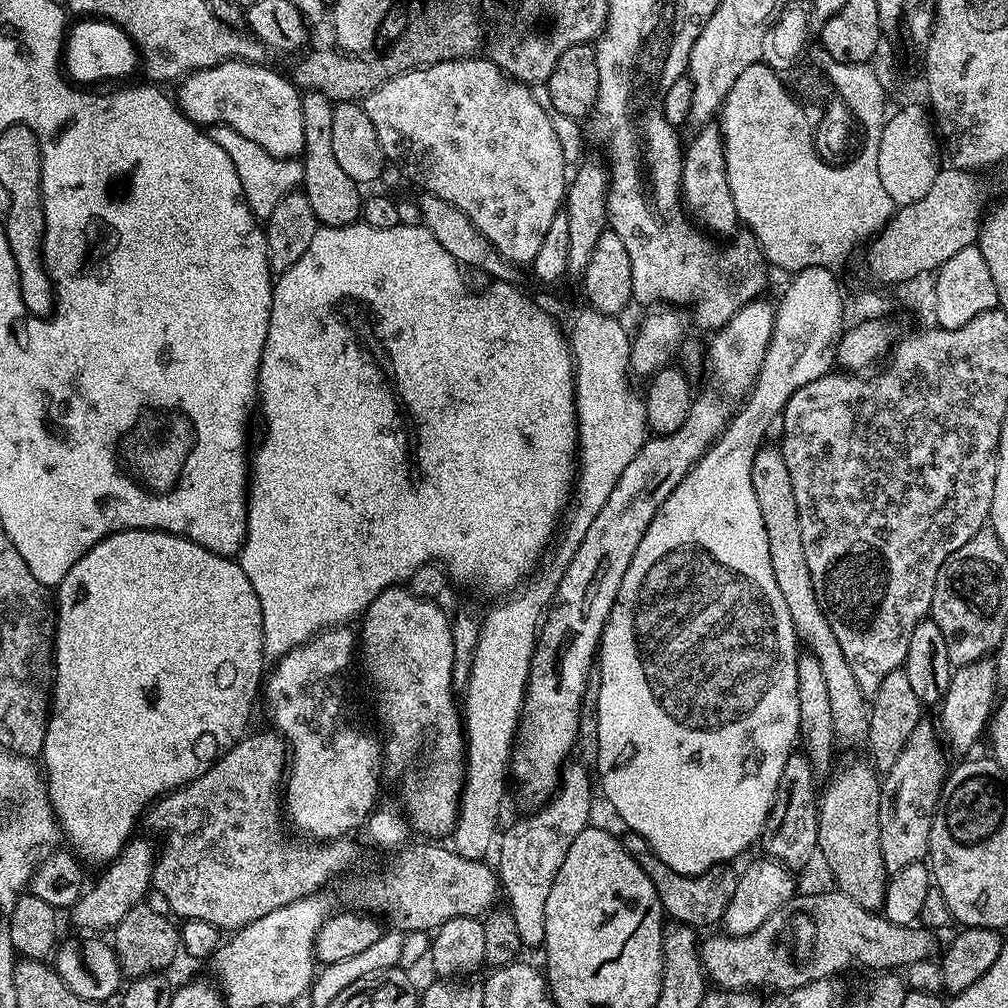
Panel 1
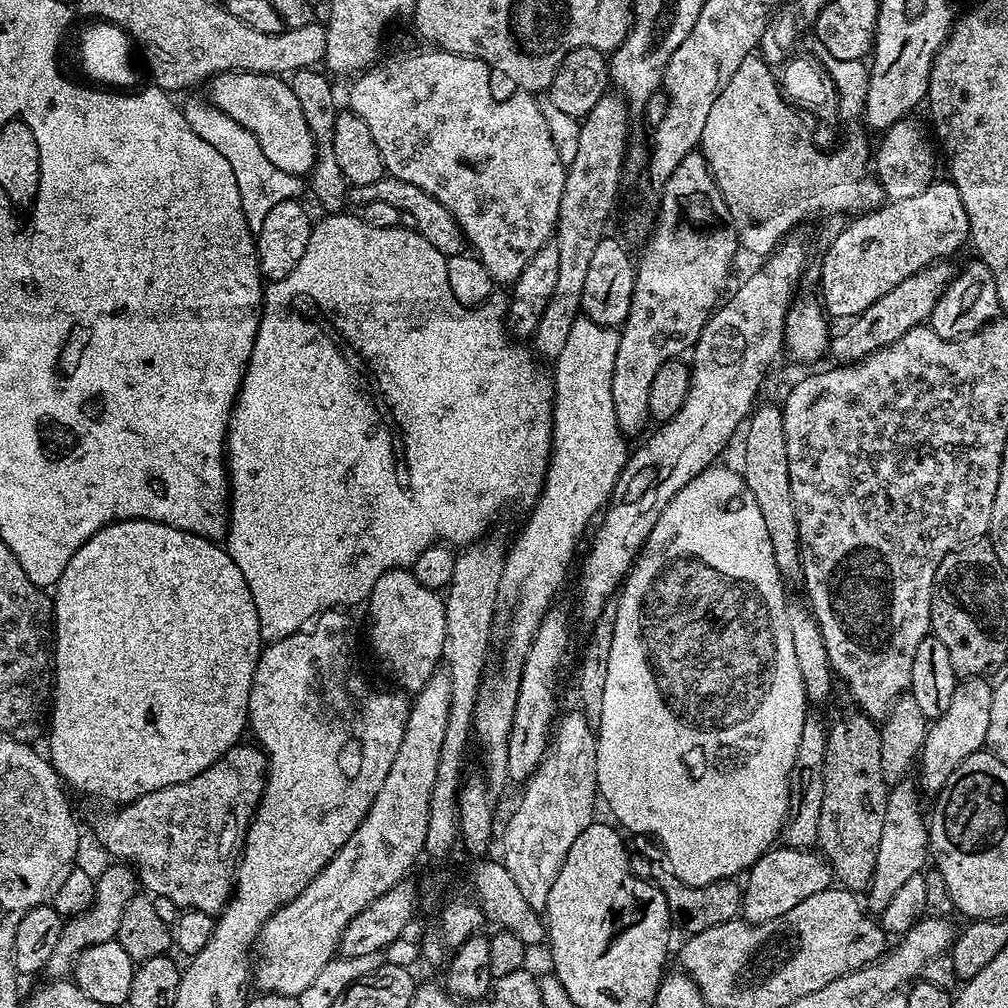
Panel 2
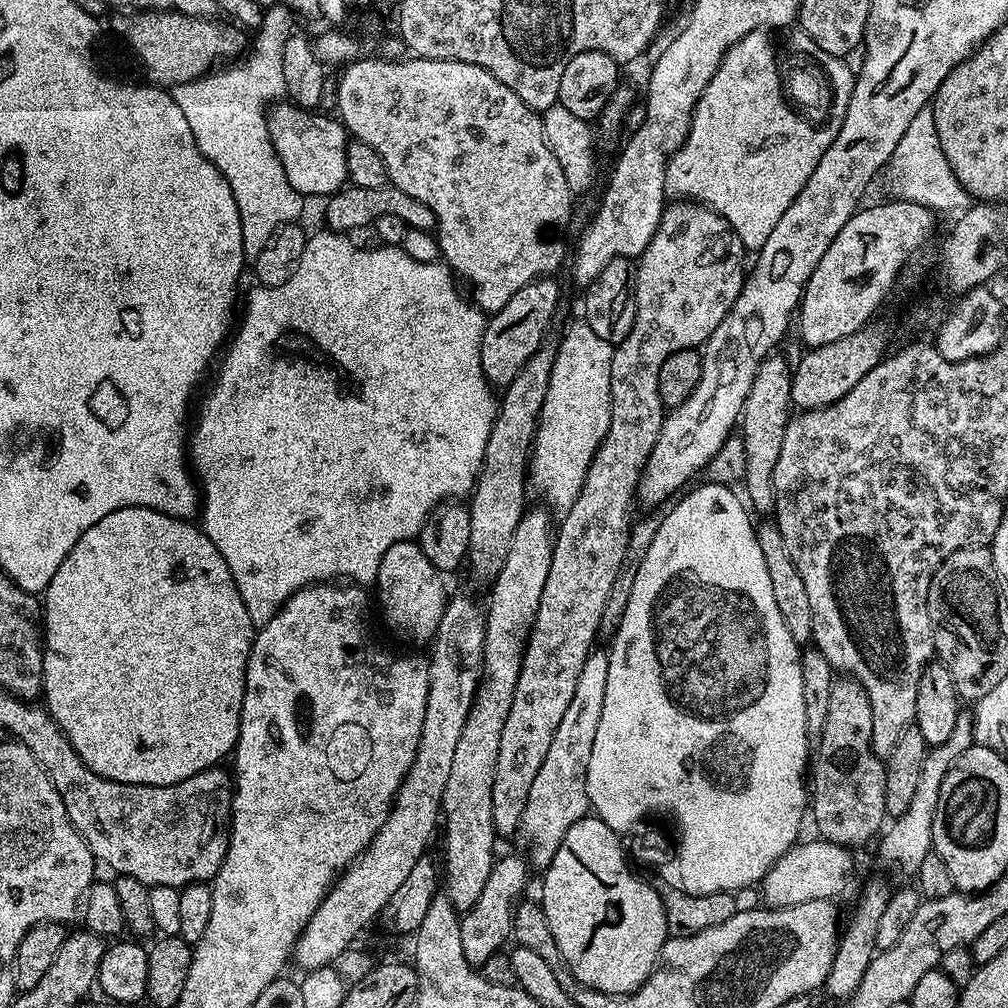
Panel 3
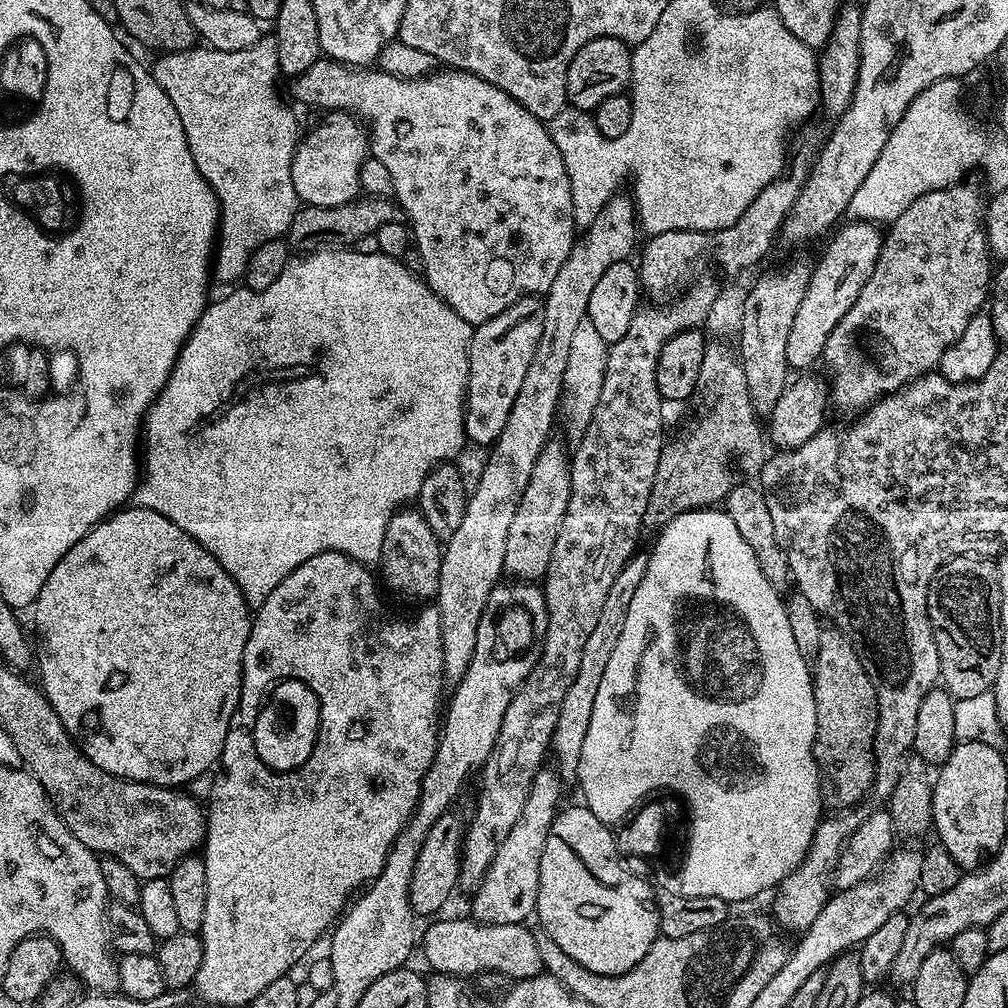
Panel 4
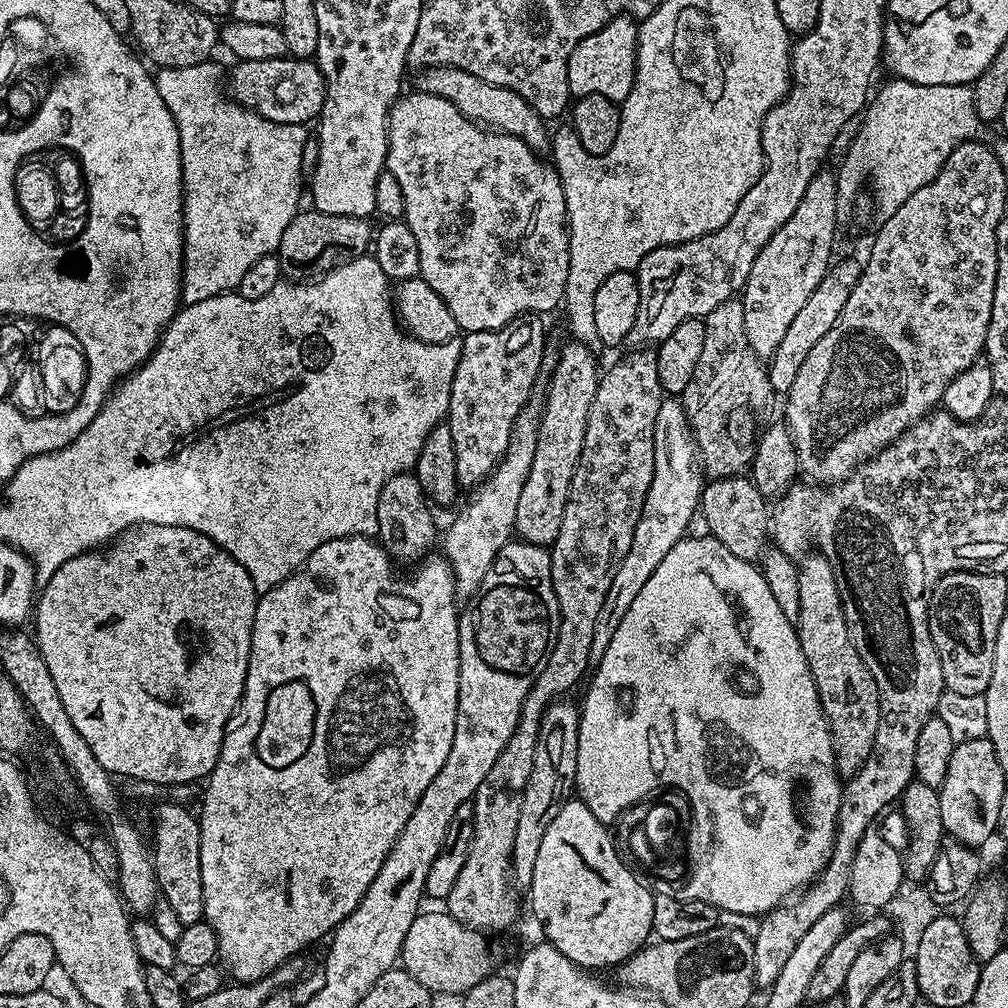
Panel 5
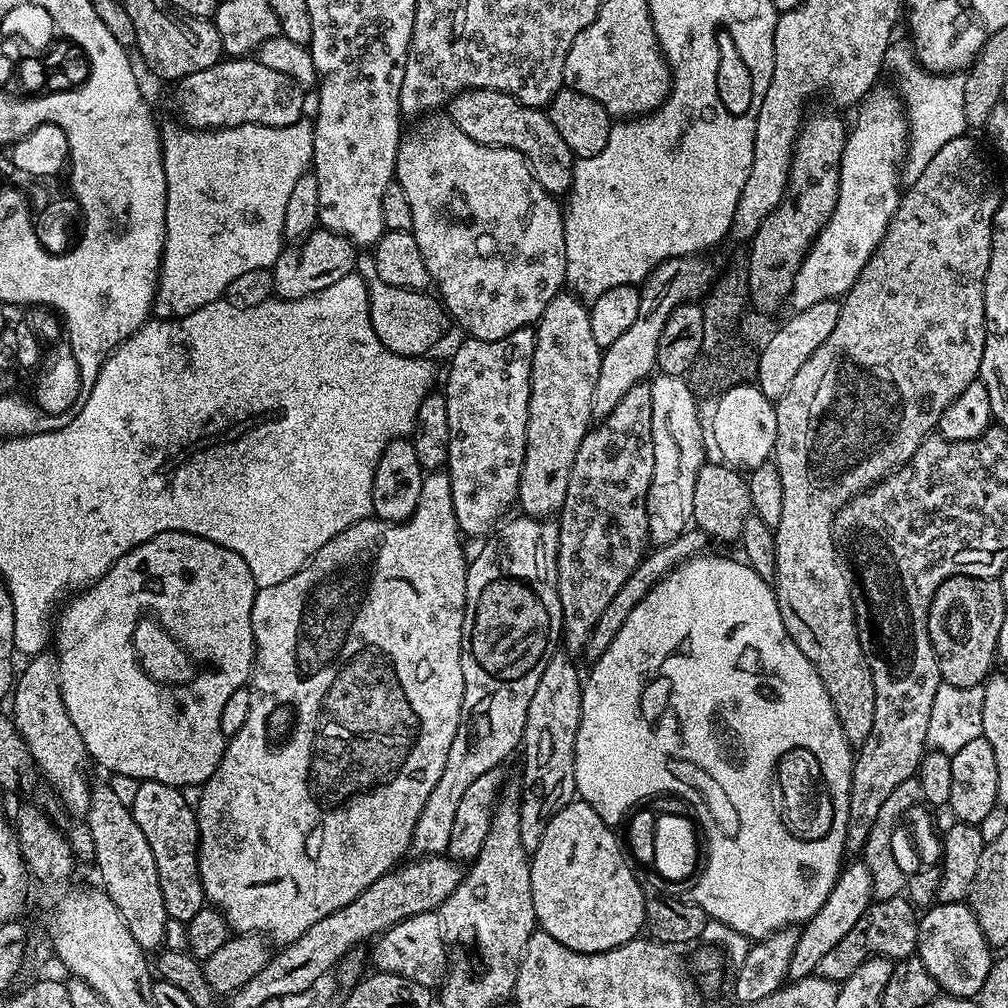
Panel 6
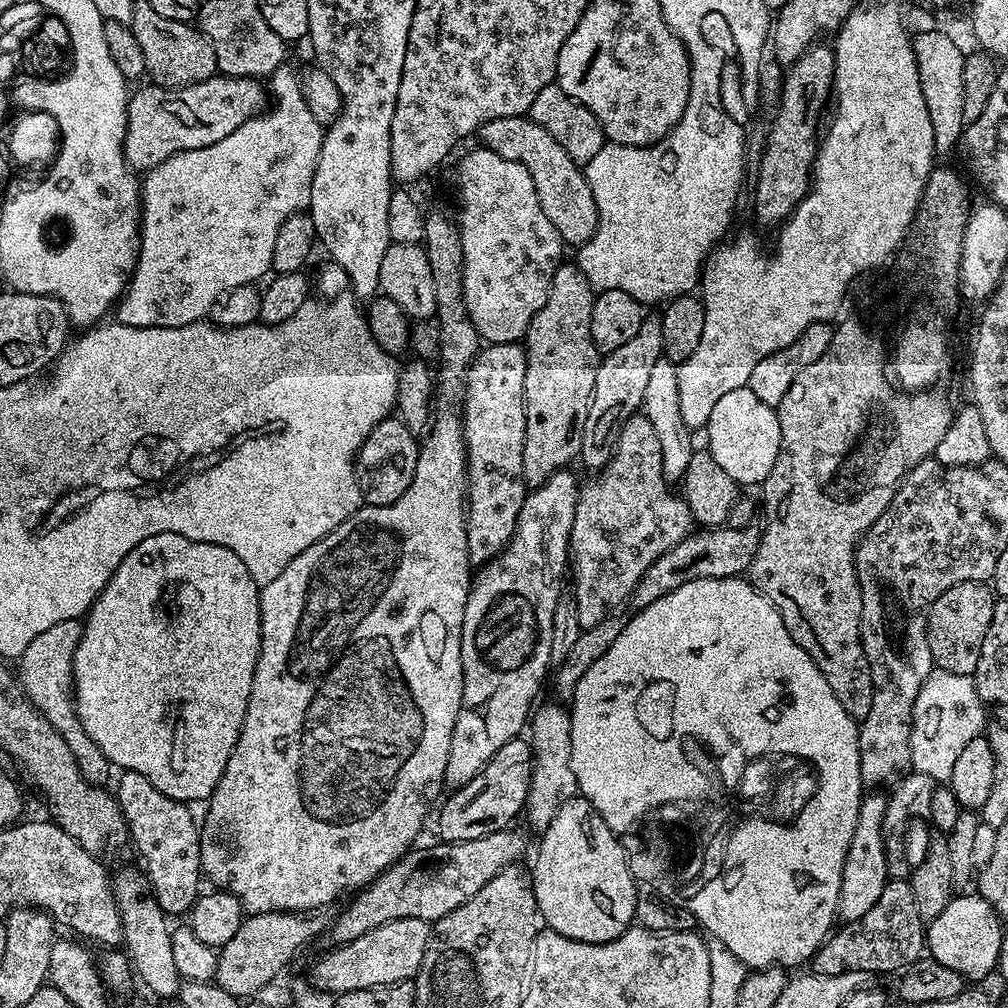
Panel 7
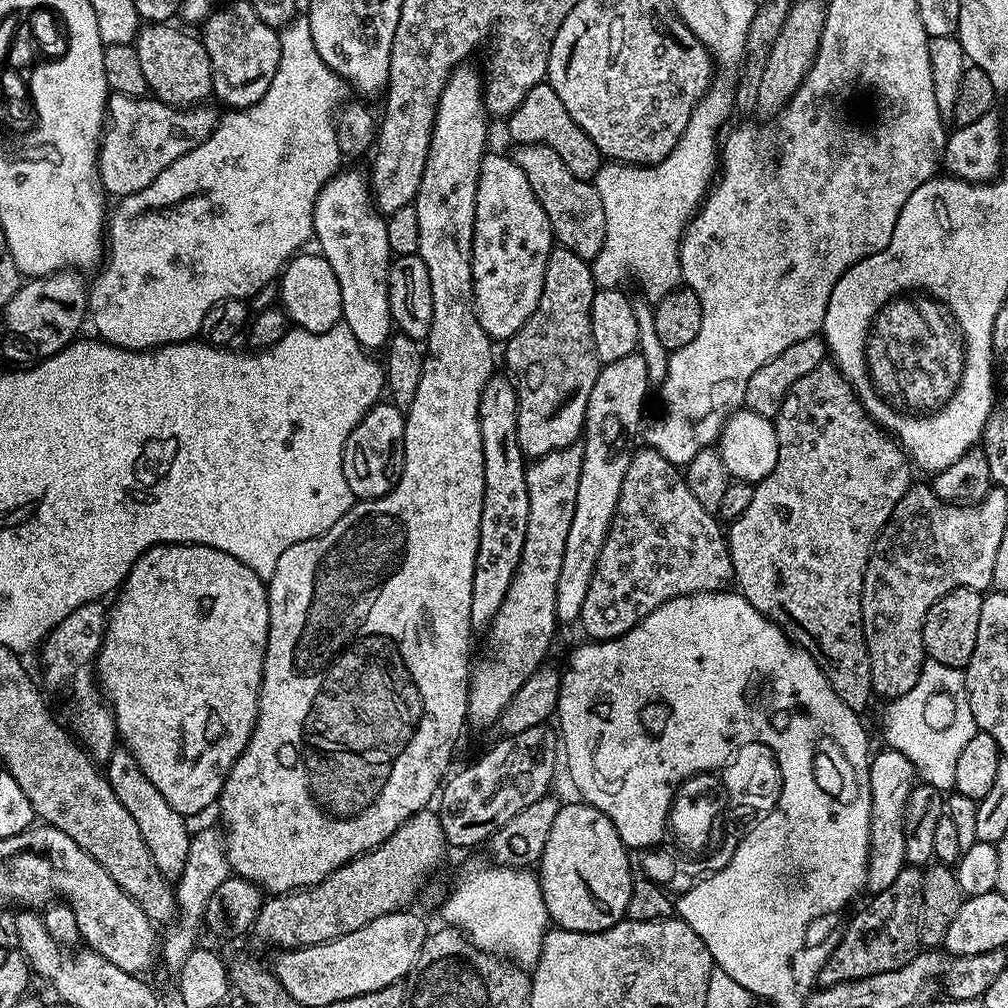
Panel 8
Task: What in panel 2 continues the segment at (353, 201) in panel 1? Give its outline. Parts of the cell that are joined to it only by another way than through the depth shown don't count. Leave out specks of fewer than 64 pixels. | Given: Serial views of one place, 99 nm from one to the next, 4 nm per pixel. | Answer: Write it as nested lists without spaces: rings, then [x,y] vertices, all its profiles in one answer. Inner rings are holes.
[[[299,68],[297,72],[291,73],[290,83],[294,98],[298,98],[298,106],[302,106],[302,114],[306,117],[306,126],[310,126],[310,134],[316,139],[316,165],[310,173],[312,180],[312,192],[316,195],[316,200],[328,214],[336,214],[341,211],[340,207],[345,207],[348,199],[348,189],[350,187],[348,179],[338,170],[338,158],[334,158],[334,122],[338,105],[336,105],[336,92],[332,89],[332,84],[323,71],[316,68]]]

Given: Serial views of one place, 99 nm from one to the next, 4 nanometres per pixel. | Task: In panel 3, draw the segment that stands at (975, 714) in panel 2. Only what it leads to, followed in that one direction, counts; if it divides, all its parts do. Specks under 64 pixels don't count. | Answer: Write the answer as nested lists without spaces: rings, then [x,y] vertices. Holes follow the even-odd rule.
[[[961,714],[958,722],[954,722],[954,730],[950,730],[950,734],[943,742],[929,747],[926,758],[922,762],[922,774],[918,774],[918,787],[913,800],[910,801],[910,806],[901,816],[891,821],[892,829],[888,833],[885,831],[879,837],[882,863],[908,878],[915,877],[918,866],[922,866],[926,854],[933,851],[934,814],[938,810],[938,794],[942,794],[942,782],[954,766],[954,762],[958,762],[958,758],[962,758],[962,754],[971,748],[973,743],[972,716]]]

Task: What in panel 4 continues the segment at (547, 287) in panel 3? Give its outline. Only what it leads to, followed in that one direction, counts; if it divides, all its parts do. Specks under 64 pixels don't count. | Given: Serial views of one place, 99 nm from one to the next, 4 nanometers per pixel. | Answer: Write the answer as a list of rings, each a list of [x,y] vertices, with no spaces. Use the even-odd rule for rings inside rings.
[[[524,296],[514,302],[502,314],[490,318],[484,324],[475,325],[468,351],[468,386],[464,398],[464,434],[469,441],[491,446],[502,434],[506,426],[506,418],[510,418],[510,406],[514,406],[514,398],[518,398],[518,390],[526,378],[526,370],[530,370],[530,358],[534,358],[534,350],[538,350],[538,338],[542,338],[542,314],[544,302],[538,296]]]

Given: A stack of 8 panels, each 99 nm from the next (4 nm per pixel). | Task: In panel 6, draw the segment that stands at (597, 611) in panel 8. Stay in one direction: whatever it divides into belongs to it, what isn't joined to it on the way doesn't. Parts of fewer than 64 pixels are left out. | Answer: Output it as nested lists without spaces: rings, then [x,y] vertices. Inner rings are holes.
[[[650,383],[635,384],[626,390],[626,394],[622,394],[622,402],[618,402],[618,406],[614,406],[608,416],[589,427],[588,433],[582,438],[582,446],[578,446],[578,454],[570,470],[570,482],[566,486],[564,507],[558,513],[560,541],[556,555],[556,585],[564,619],[562,644],[569,653],[583,653],[594,626],[598,626],[599,616],[646,555],[647,492],[654,474],[652,417]]]

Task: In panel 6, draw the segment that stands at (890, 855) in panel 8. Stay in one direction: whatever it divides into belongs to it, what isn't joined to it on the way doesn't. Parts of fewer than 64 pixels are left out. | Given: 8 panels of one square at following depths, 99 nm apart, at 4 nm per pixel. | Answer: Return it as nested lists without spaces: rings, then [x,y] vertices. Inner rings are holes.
[[[857,862],[845,863],[840,871],[840,876],[834,882],[834,890],[830,890],[830,895],[826,897],[826,902],[822,902],[822,910],[814,914],[808,923],[800,928],[798,946],[794,946],[794,958],[790,958],[790,968],[788,970],[788,980],[795,981],[813,975],[822,962],[822,958],[833,946],[838,946],[839,940],[854,927],[854,922],[866,914],[868,905],[873,903],[872,895],[872,875],[867,864]]]

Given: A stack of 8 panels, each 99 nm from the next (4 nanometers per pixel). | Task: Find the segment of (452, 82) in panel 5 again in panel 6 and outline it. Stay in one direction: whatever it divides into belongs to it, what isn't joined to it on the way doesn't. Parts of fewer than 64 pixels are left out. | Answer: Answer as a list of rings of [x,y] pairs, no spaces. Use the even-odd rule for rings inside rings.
[[[466,88],[452,97],[446,112],[466,138],[474,138],[474,142],[482,142],[486,146],[521,152],[532,167],[536,181],[552,196],[560,198],[571,190],[574,157],[570,146],[566,146],[558,130],[554,130],[554,122],[550,122],[547,111],[526,106],[508,92]]]

